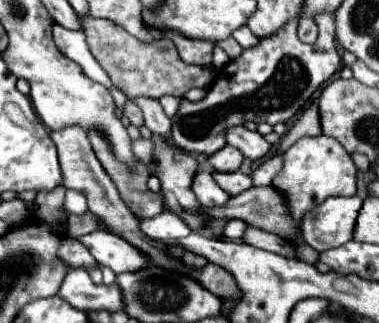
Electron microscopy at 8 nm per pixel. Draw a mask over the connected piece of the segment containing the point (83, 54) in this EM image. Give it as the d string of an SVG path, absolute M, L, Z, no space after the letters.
M55 25L53 27L53 39L55 39L57 47L61 49L61 53L65 53L69 59L73 59L75 63L81 65L81 69L85 71L87 77L91 77L93 81L105 85L109 91L113 91L113 99L115 99L115 103L117 103L117 107L119 107L122 113L121 121L125 127L130 125L129 120L123 114L123 108L125 103L127 103L127 99L121 93L117 93L115 87L111 87L111 81L107 79L105 71L101 69L101 65L91 55L89 45L85 41L85 35L81 31L71 31L71 29L63 29L63 27Z

